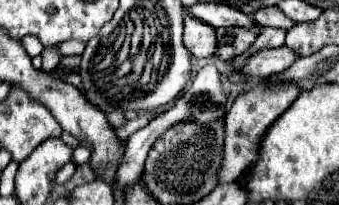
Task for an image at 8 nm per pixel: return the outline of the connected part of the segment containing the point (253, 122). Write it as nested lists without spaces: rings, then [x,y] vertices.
[[[266,82],[266,84],[256,84],[256,88],[250,88],[248,92],[236,98],[236,102],[226,114],[226,142],[224,142],[224,164],[220,170],[220,184],[234,182],[258,158],[258,148],[264,134],[278,120],[278,116],[282,116],[284,110],[292,106],[298,94],[300,92],[296,86],[272,88],[272,84]]]

